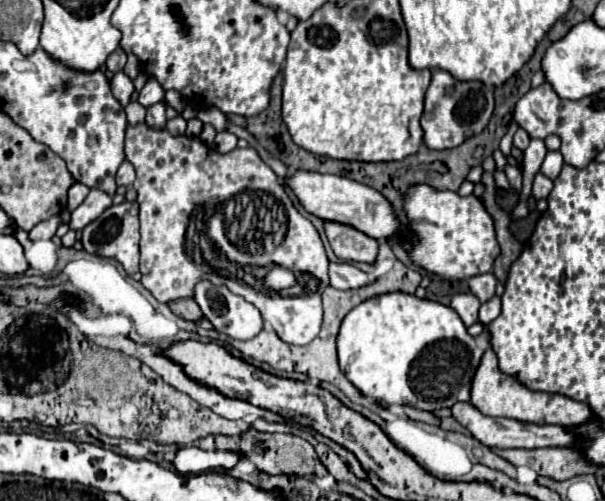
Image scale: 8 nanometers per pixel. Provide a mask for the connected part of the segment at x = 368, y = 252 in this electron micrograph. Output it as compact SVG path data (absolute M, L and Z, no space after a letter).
M323 222L323 226L329 244L341 262L375 262L379 250L375 238L369 238L357 228L339 222Z

